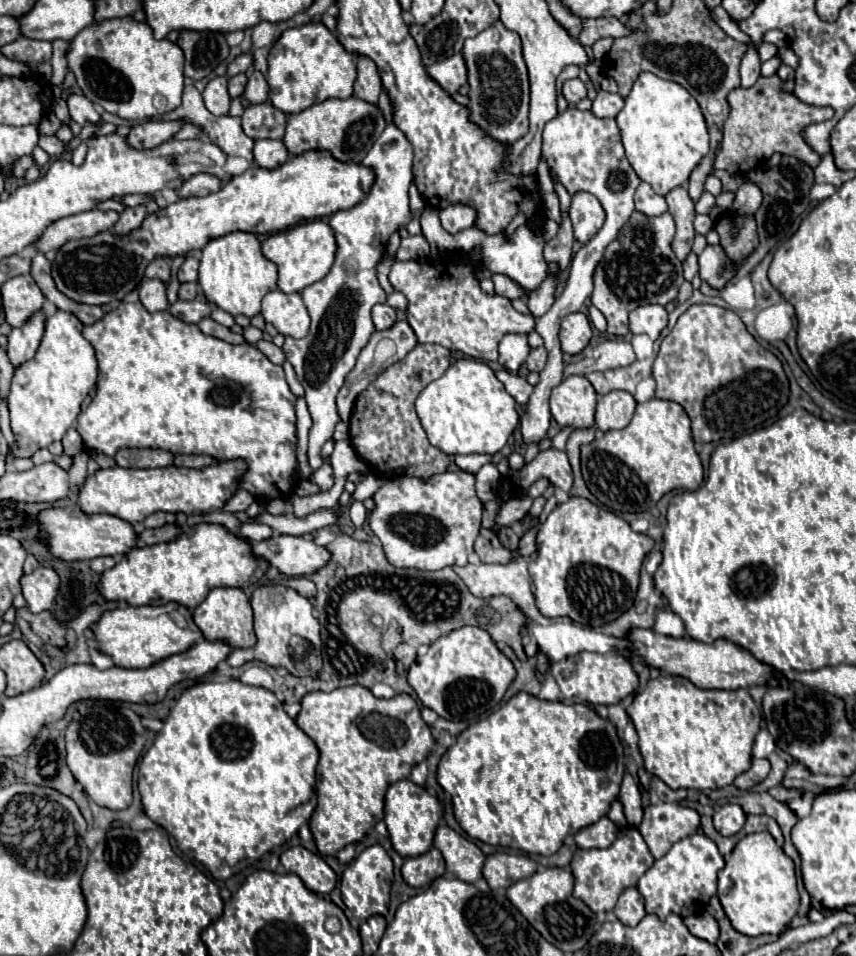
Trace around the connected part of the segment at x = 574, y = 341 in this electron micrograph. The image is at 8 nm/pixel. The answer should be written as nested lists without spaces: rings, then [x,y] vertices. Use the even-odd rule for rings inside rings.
[[[582,312],[568,314],[560,324],[560,346],[566,354],[578,354],[592,338],[592,328]]]

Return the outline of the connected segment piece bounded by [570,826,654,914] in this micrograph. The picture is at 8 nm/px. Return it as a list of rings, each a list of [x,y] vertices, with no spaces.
[[[630,826],[630,830],[620,830],[618,838],[608,848],[578,848],[570,862],[570,870],[574,876],[574,898],[582,900],[594,914],[614,910],[614,904],[624,888],[636,886],[638,878],[654,864],[654,856],[650,854],[642,834]]]

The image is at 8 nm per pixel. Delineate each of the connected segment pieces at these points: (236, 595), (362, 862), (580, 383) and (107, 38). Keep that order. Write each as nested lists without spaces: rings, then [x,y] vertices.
[[[214,588],[206,600],[194,610],[194,622],[202,630],[206,640],[224,640],[234,648],[246,648],[256,642],[252,630],[250,598],[240,588]]]
[[[370,846],[366,848],[352,866],[348,866],[342,874],[340,880],[340,892],[342,892],[342,902],[346,908],[352,912],[354,918],[360,922],[366,922],[368,918],[382,914],[388,914],[388,902],[390,902],[390,884],[392,884],[394,872],[392,872],[392,860],[386,854],[382,846]]]
[[[584,376],[564,378],[550,394],[550,412],[560,426],[594,426],[596,392]]]
[[[130,16],[96,22],[84,28],[72,38],[66,58],[84,96],[120,118],[158,118],[180,104],[184,88],[182,50],[168,40],[154,40],[152,28]]]

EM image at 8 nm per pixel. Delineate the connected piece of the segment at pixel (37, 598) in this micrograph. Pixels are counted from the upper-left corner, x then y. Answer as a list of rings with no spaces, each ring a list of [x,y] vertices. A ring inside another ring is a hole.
[[[38,566],[32,574],[24,574],[20,580],[22,596],[30,608],[30,612],[38,614],[50,610],[56,594],[58,594],[58,574],[50,568]]]

